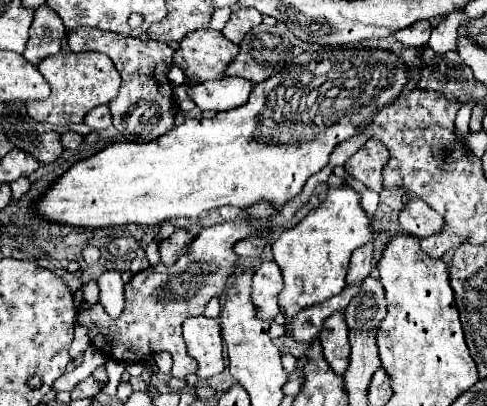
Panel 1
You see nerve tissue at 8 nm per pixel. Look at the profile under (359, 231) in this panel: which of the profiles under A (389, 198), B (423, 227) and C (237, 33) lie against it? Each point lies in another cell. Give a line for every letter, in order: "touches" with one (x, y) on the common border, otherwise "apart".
A: apart
B: apart
C: apart

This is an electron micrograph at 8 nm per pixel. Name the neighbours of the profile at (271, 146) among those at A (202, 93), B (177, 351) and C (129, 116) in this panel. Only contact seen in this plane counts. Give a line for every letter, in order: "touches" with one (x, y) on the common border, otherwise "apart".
A: touches (240, 105)
B: touches (263, 199)
C: touches (149, 140)

